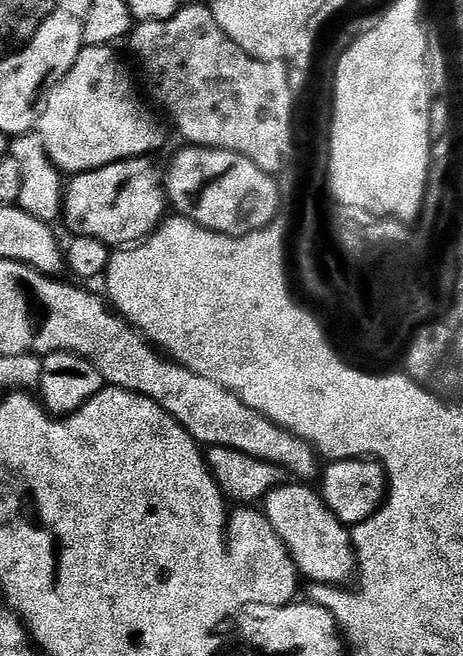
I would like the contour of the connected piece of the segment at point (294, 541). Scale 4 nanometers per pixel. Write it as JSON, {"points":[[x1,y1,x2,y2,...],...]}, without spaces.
{"points":[[285,482,280,485,280,487,275,488,274,491,268,493,267,496,263,497,262,500,262,511,264,514,265,519,268,520,268,525,276,532,276,536,284,543,285,547,288,548,288,553,291,554,292,560,297,566,299,575,303,577,305,581,311,582,312,584,330,584,333,586,344,586,347,585,349,582,348,579,353,579,354,573,357,571,358,565,354,559,354,553,352,551,352,545,350,543,350,532,345,525,340,523,340,520,337,519,335,515,330,511,328,507,325,506,324,500,321,499,319,491,315,487,309,486,307,483,304,482,292,482,296,484,291,484,291,482]]}

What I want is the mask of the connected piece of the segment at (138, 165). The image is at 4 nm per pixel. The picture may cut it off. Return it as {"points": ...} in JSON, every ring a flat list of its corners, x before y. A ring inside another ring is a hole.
{"points":[[148,158,120,160,110,166,75,173,63,189,62,223,69,228,69,233,72,236,89,236,109,246,136,246,148,239,166,216,166,188,161,173,159,176,152,169,152,162]]}

